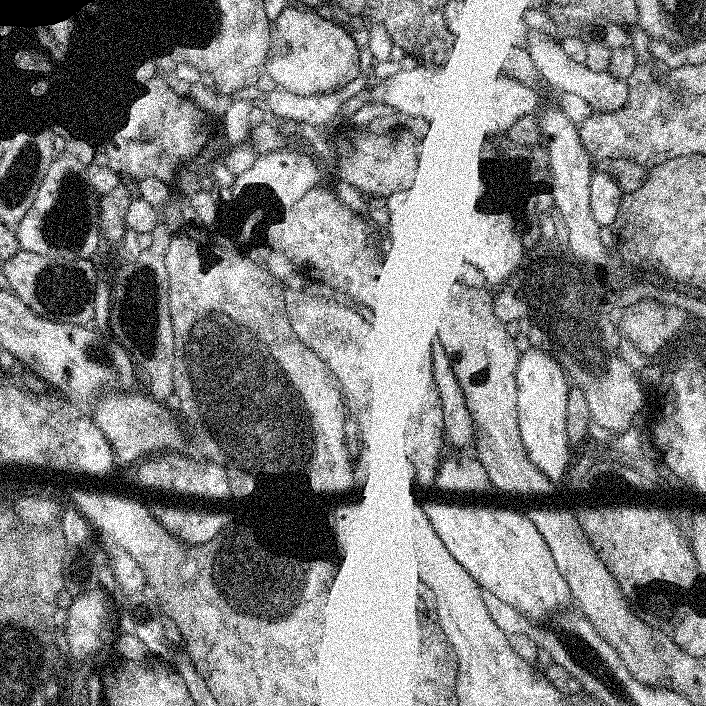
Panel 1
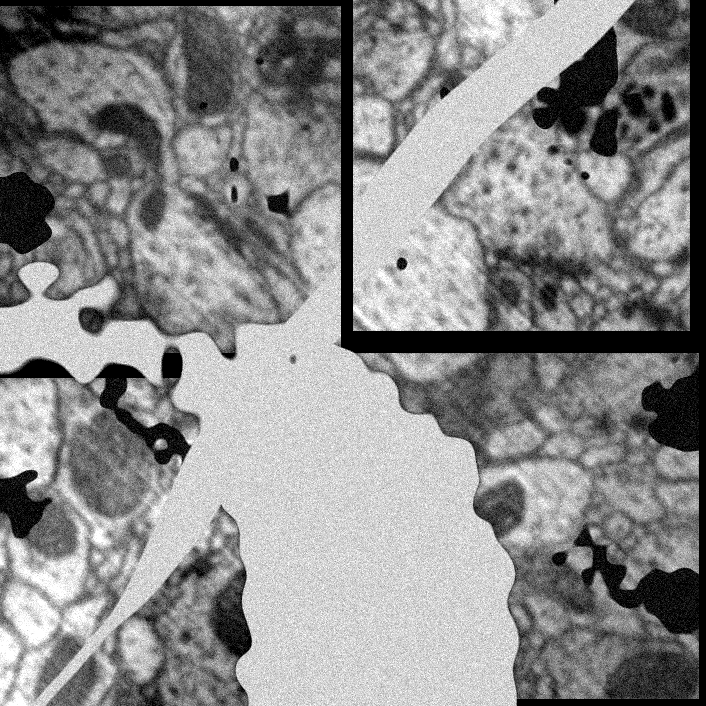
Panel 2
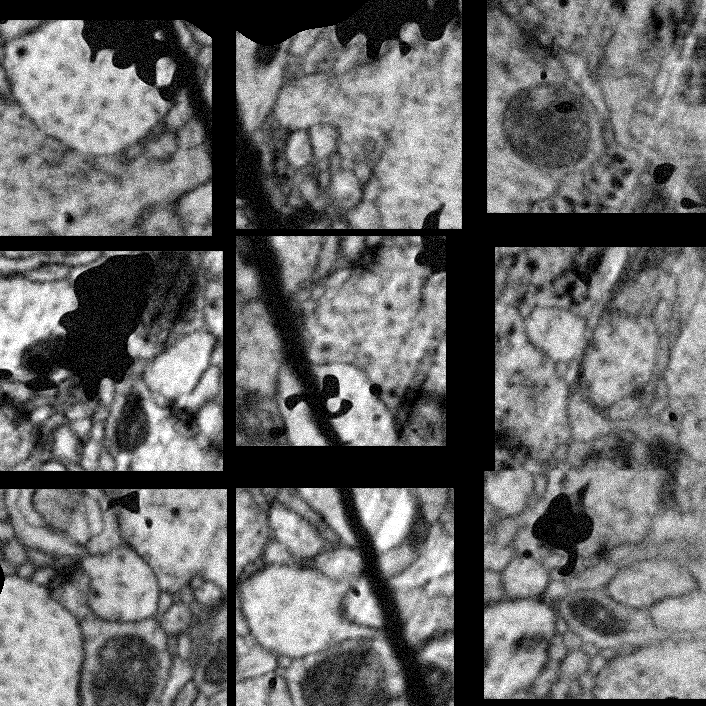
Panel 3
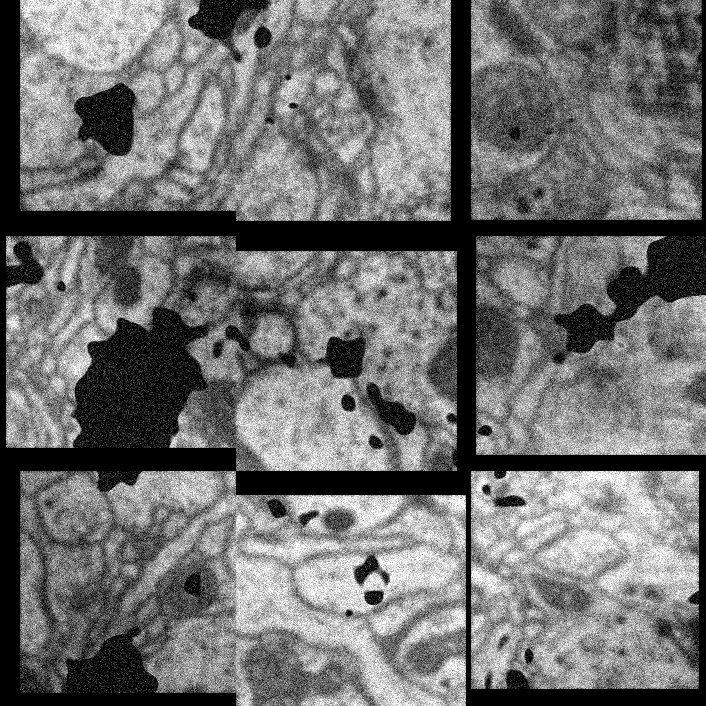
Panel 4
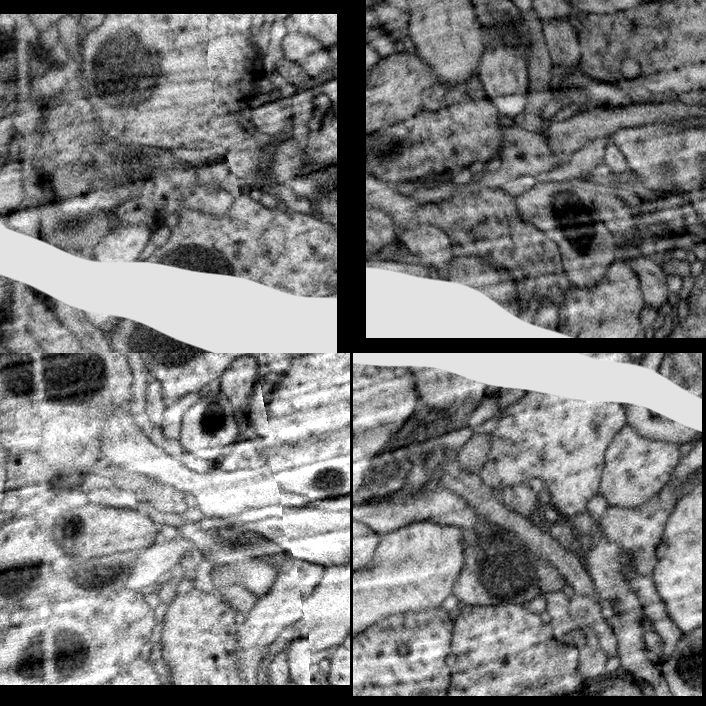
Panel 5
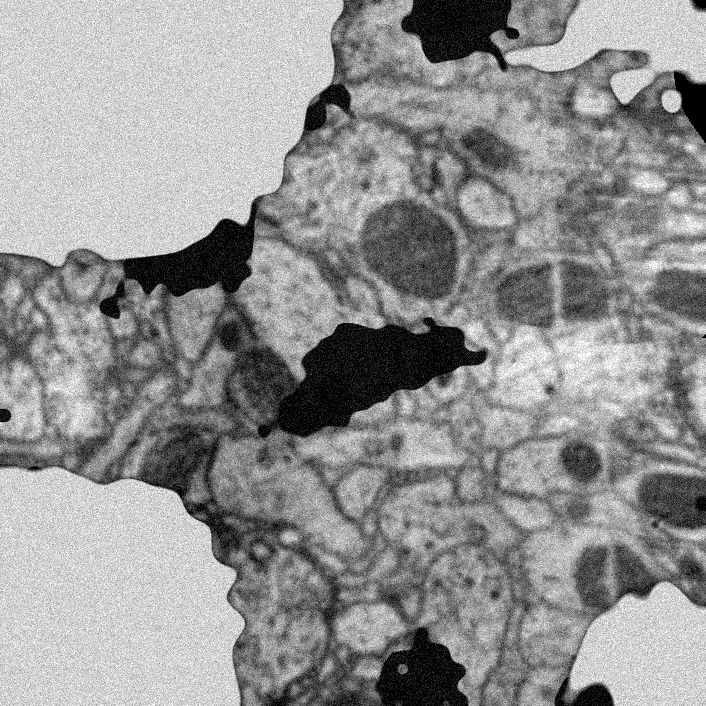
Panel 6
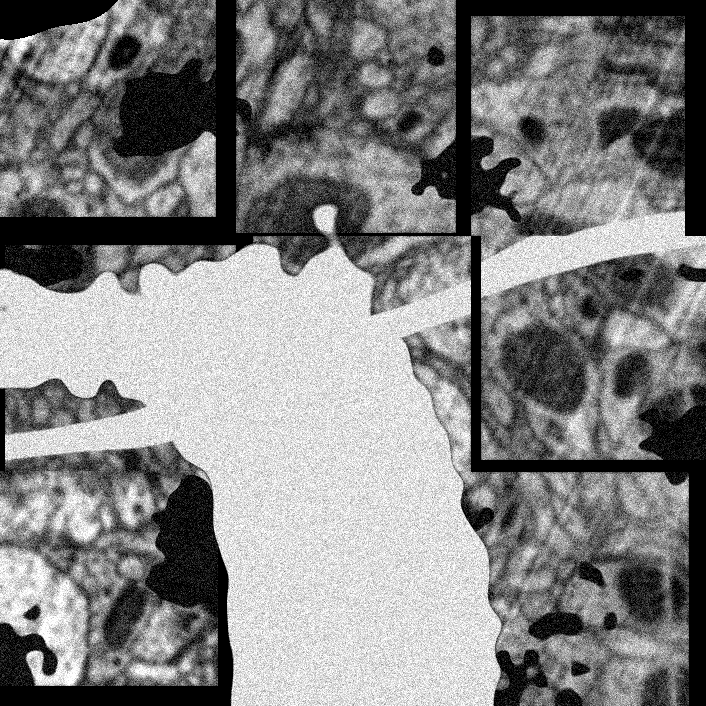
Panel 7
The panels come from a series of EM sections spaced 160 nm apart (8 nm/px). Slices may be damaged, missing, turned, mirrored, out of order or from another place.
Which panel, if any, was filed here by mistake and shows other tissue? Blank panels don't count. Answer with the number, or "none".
1

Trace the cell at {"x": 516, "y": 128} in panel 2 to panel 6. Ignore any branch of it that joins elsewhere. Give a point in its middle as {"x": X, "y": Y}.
{"x": 360, "y": 194}

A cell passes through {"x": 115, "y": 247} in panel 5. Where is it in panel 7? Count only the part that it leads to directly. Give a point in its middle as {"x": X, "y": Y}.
{"x": 623, "y": 329}

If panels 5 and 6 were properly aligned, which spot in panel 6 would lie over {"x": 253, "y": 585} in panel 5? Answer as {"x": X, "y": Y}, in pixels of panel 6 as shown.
{"x": 407, "y": 540}

